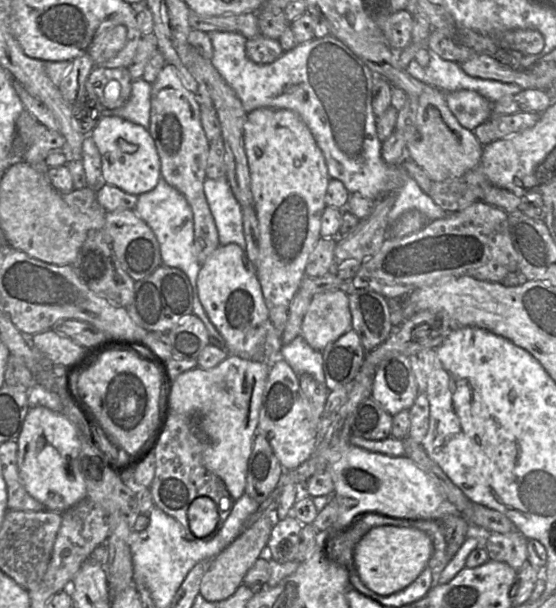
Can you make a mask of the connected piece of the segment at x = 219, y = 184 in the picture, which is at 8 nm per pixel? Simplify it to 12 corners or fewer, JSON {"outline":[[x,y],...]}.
{"outline":[[226,178],[203,186],[220,245],[245,251],[242,207]]}

